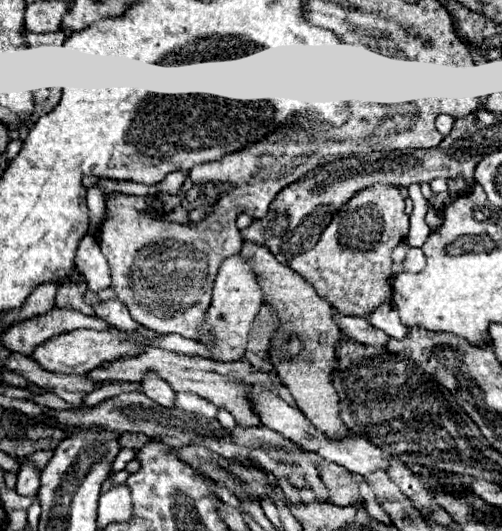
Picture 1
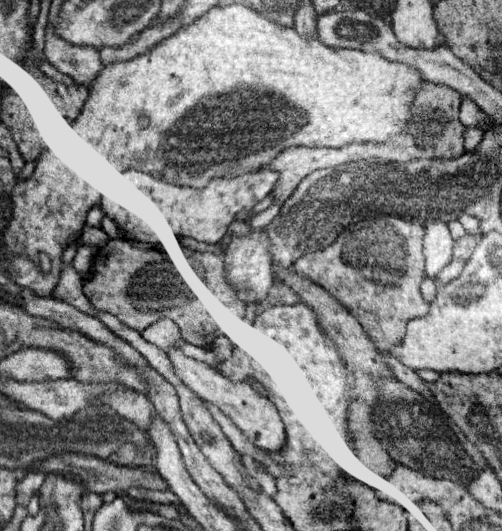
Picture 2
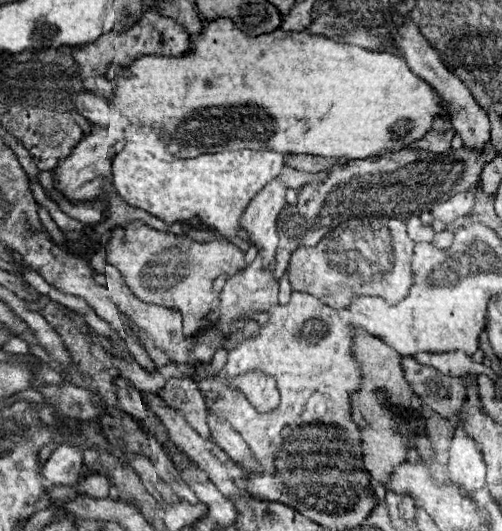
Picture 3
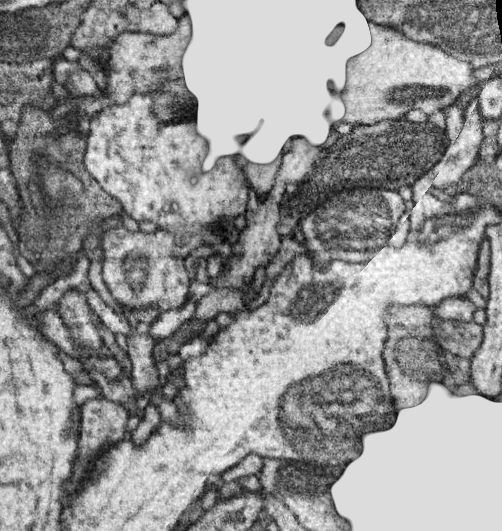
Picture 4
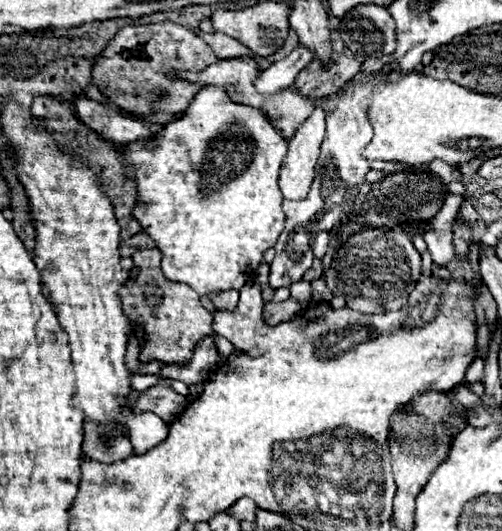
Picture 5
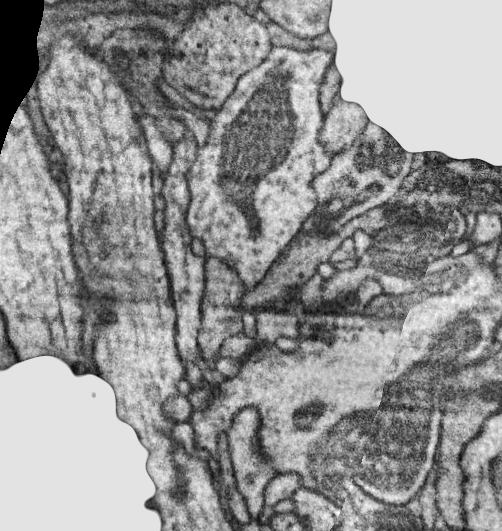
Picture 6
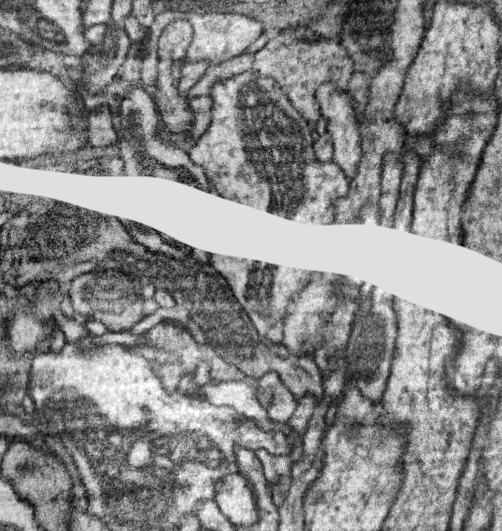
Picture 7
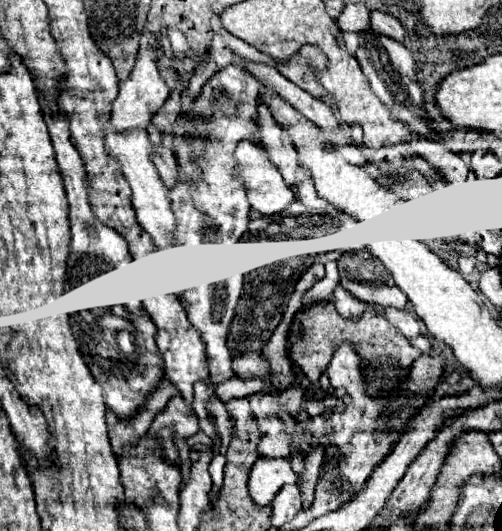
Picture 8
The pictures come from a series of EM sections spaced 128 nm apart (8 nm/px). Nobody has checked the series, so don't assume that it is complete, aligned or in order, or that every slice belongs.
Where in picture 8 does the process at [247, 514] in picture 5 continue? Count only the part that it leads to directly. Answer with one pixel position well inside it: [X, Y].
[286, 505]

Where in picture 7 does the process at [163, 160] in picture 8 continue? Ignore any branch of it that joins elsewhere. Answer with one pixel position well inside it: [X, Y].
[322, 149]

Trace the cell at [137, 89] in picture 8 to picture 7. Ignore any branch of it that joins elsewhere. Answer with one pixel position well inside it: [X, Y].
[335, 106]

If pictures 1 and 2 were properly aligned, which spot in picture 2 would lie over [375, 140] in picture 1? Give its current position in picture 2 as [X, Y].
[399, 147]

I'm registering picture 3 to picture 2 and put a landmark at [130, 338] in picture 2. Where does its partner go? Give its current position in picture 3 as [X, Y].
[139, 323]

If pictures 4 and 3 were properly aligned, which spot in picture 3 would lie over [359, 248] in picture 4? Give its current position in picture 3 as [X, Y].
[366, 279]

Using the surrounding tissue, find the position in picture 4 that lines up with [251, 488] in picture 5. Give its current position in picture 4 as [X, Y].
[260, 435]

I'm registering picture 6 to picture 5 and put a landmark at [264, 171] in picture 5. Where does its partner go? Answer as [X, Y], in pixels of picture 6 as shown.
[297, 156]

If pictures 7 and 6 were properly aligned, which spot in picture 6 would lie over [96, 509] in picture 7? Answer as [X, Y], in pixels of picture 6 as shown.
[427, 436]

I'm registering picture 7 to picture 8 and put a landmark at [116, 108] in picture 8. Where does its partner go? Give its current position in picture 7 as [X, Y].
[363, 105]

